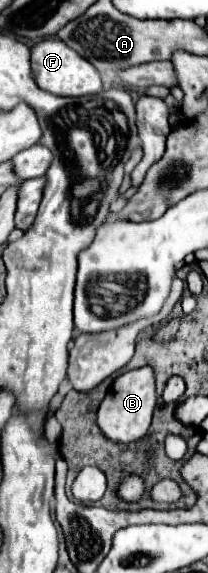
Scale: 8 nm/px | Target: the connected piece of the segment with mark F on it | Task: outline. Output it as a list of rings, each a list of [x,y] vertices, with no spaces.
[[[57,37],[43,39],[31,47],[31,77],[43,91],[61,97],[83,97],[101,91],[99,71]]]

